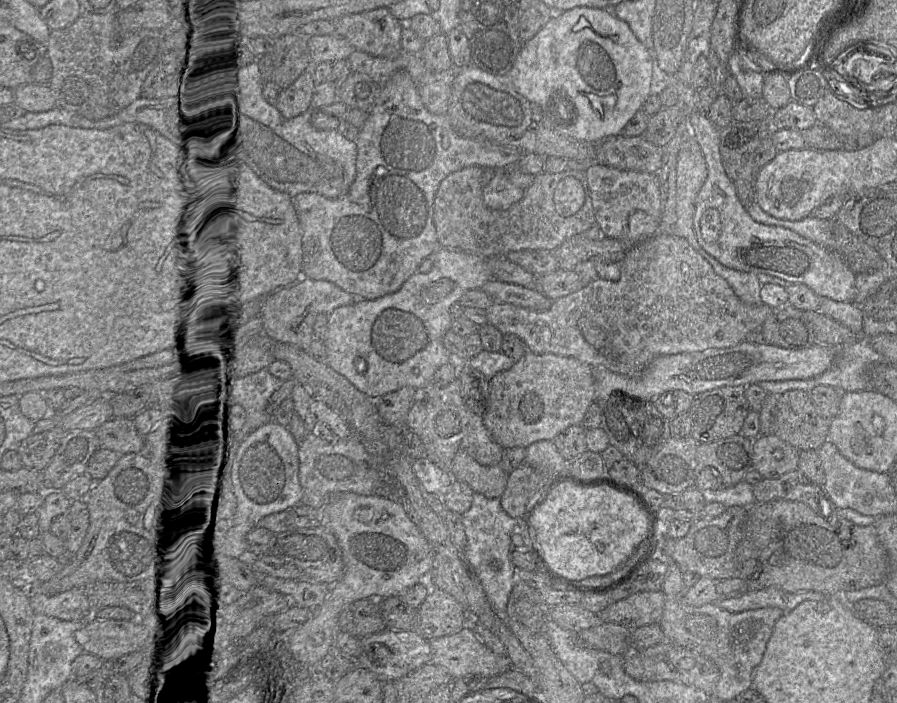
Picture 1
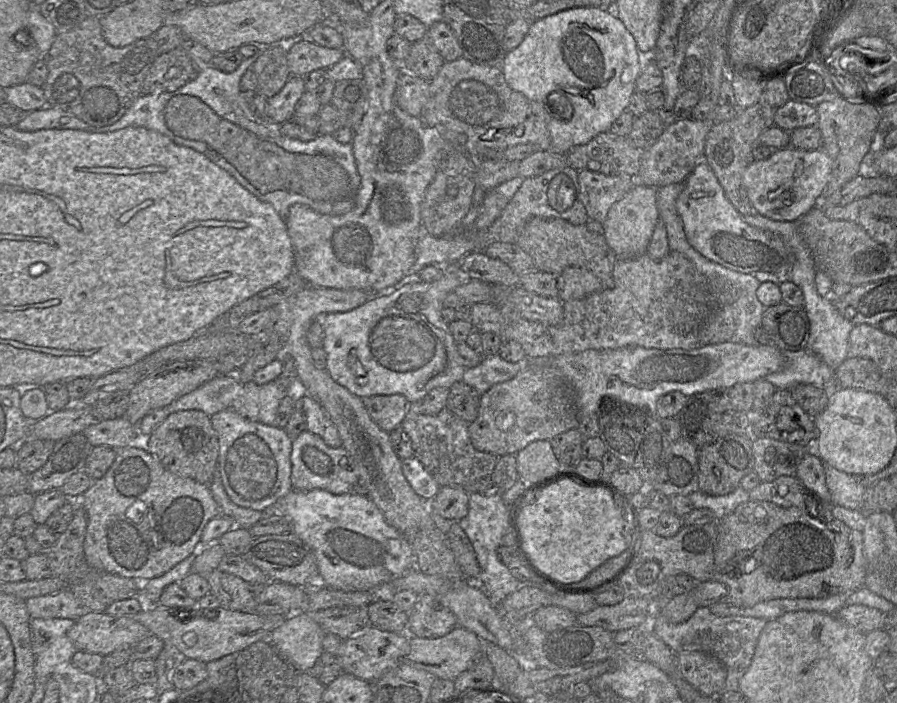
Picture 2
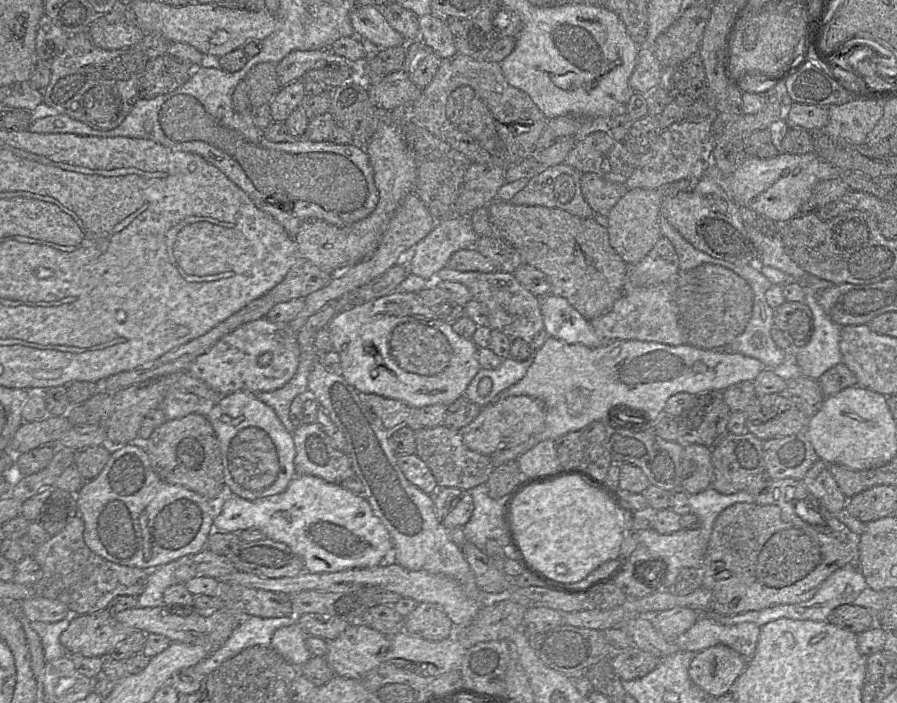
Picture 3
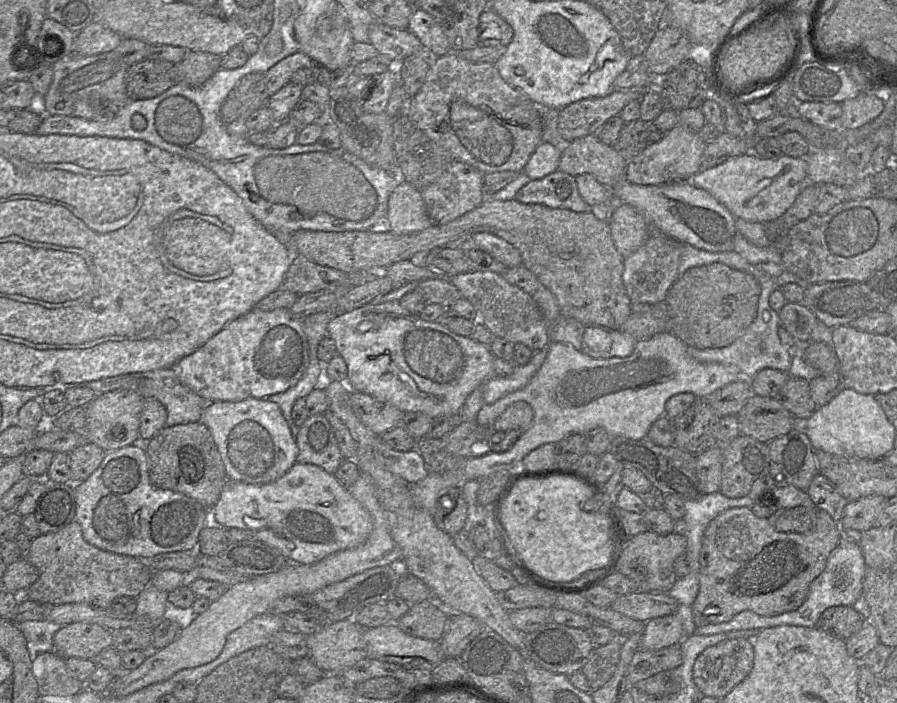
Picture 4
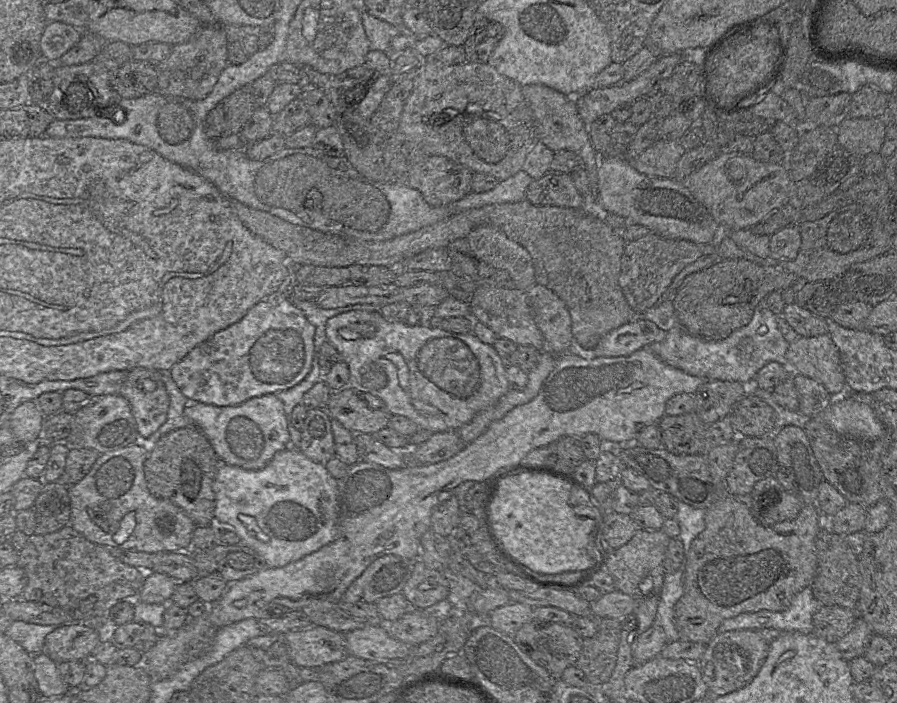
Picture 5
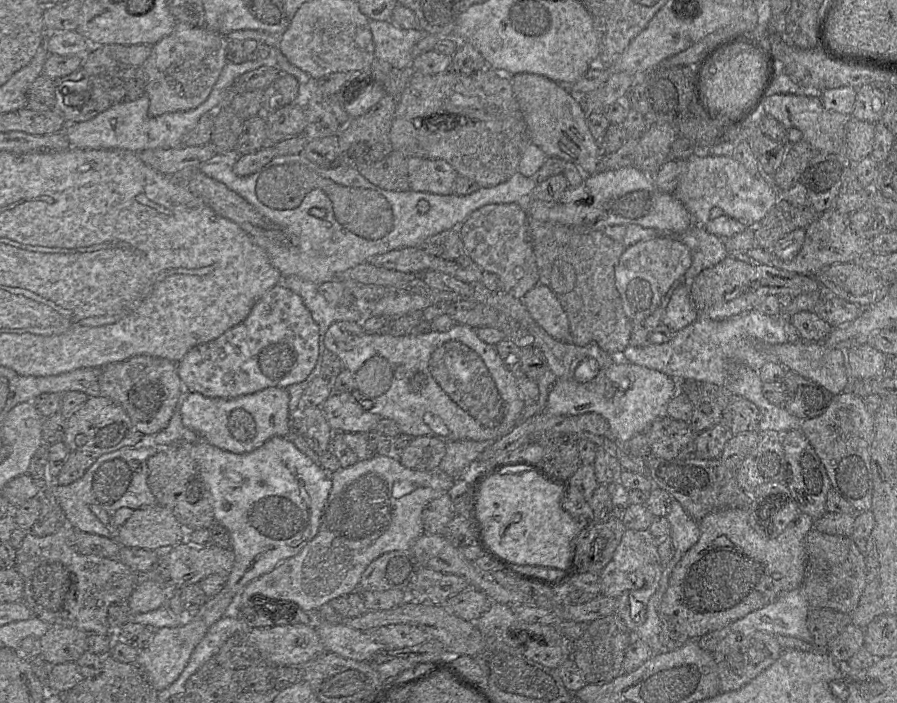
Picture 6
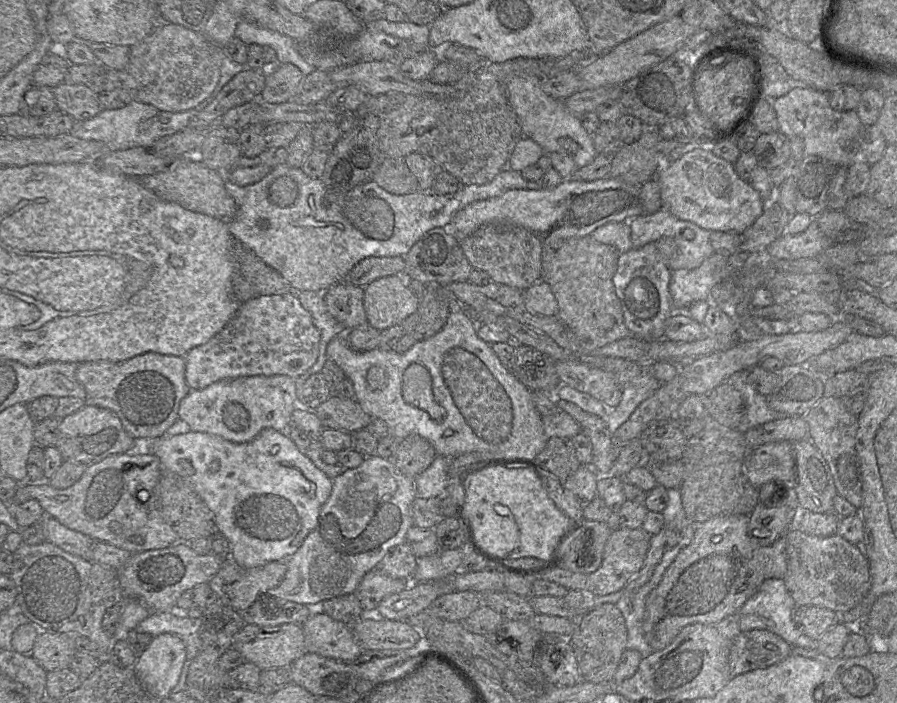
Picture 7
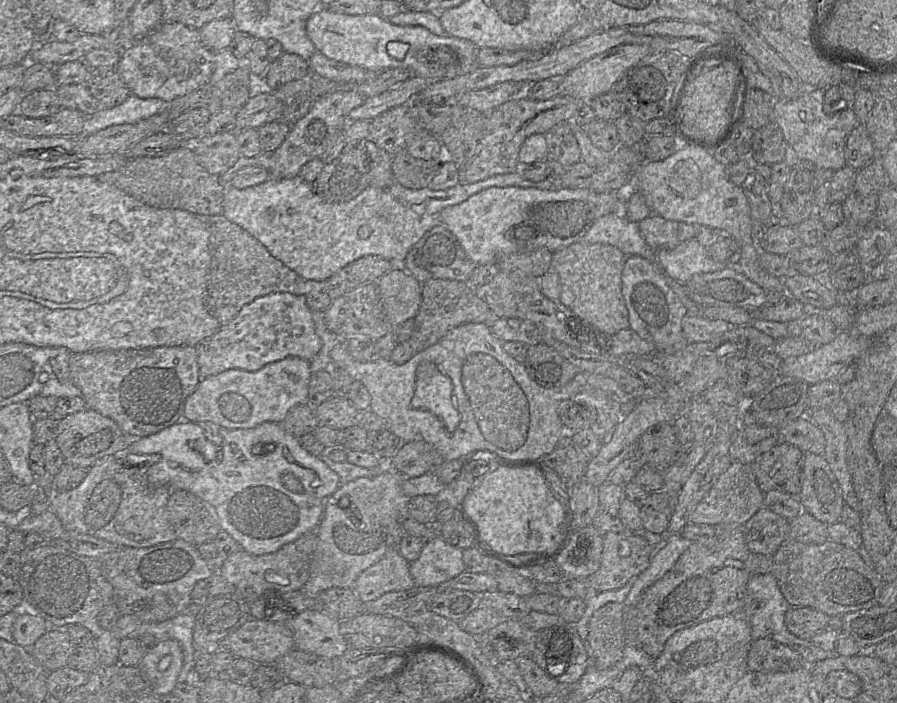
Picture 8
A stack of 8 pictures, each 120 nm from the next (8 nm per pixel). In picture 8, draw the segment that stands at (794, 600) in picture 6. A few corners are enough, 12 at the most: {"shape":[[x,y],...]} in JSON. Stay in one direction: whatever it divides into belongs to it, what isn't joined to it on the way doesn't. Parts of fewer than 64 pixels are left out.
{"shape":[[771,573],[752,576],[747,598],[759,600],[748,618],[753,640],[771,638],[806,665],[838,655],[787,629],[790,605]]}

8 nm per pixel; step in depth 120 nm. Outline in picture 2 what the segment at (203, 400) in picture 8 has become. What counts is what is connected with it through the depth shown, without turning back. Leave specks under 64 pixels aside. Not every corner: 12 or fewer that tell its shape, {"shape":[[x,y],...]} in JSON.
{"shape":[[233,410],[211,417],[219,472],[238,506],[293,490],[284,428]]}

